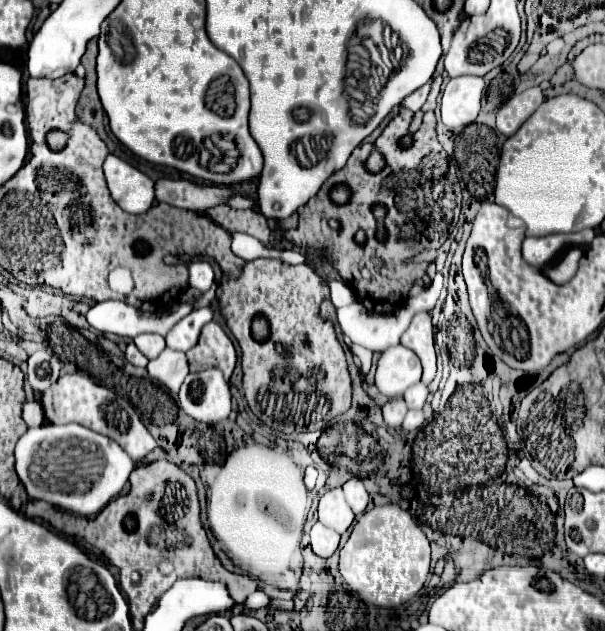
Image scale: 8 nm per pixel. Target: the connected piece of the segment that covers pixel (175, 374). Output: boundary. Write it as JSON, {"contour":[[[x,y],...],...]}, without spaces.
{"contour":[[[164,348],[158,358],[148,362],[148,374],[152,380],[166,386],[170,392],[178,392],[180,384],[184,382],[186,374],[188,374],[186,354]]]}

